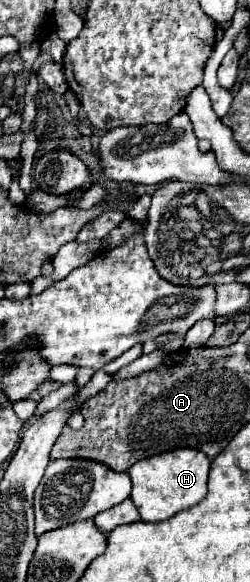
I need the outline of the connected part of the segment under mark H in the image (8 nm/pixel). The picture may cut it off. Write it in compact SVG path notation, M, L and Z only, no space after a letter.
M175 448L135 462L127 472L133 482L131 500L137 506L141 520L169 520L177 512L199 504L207 496L207 474L211 460L197 448Z

